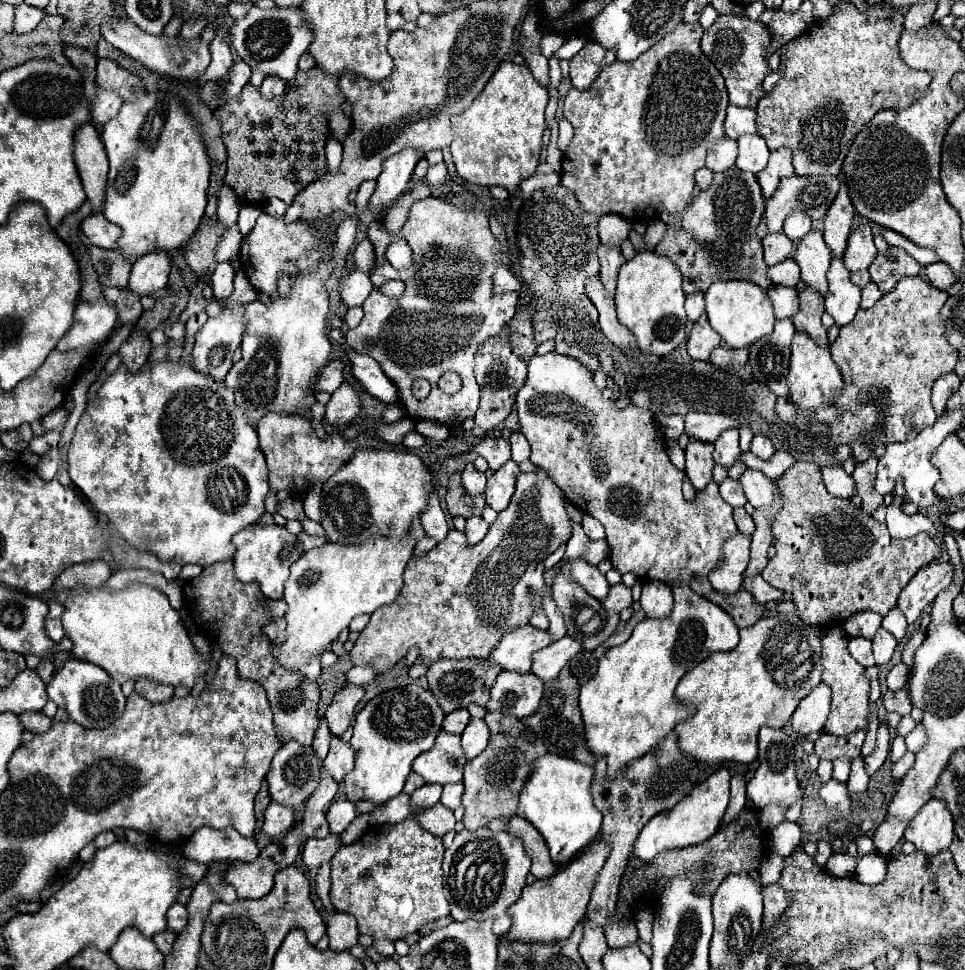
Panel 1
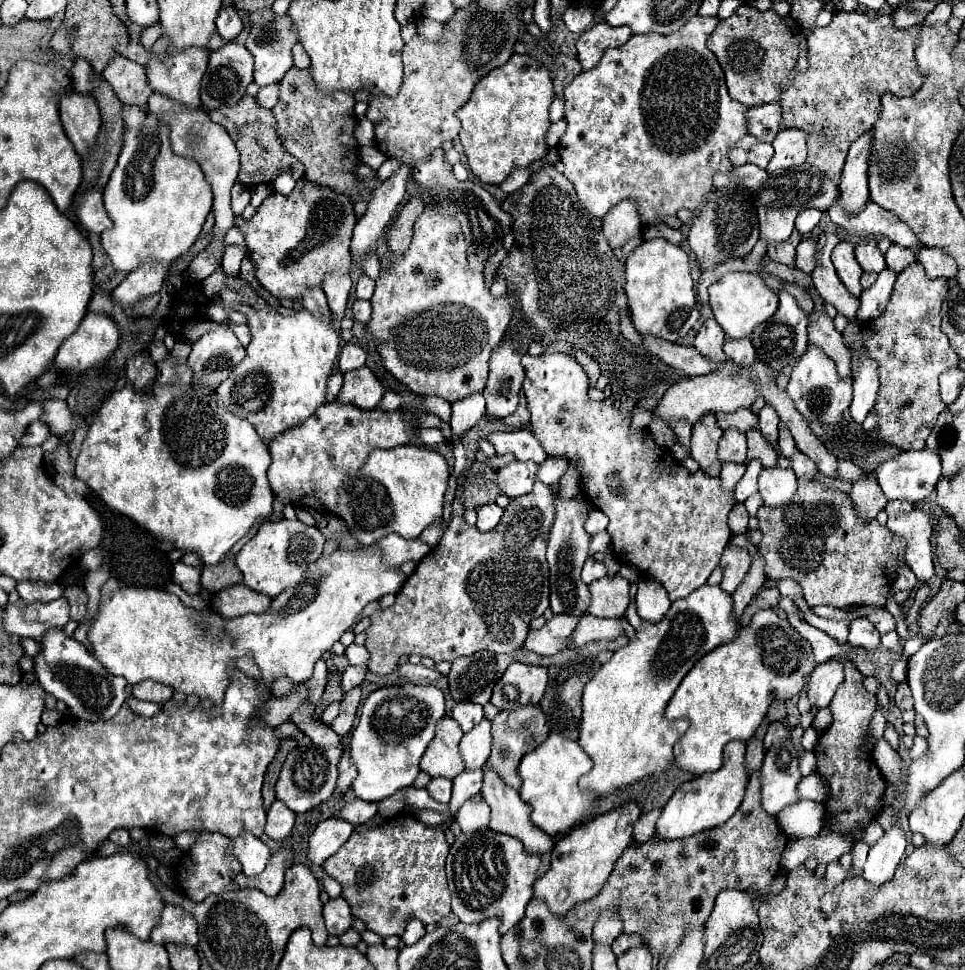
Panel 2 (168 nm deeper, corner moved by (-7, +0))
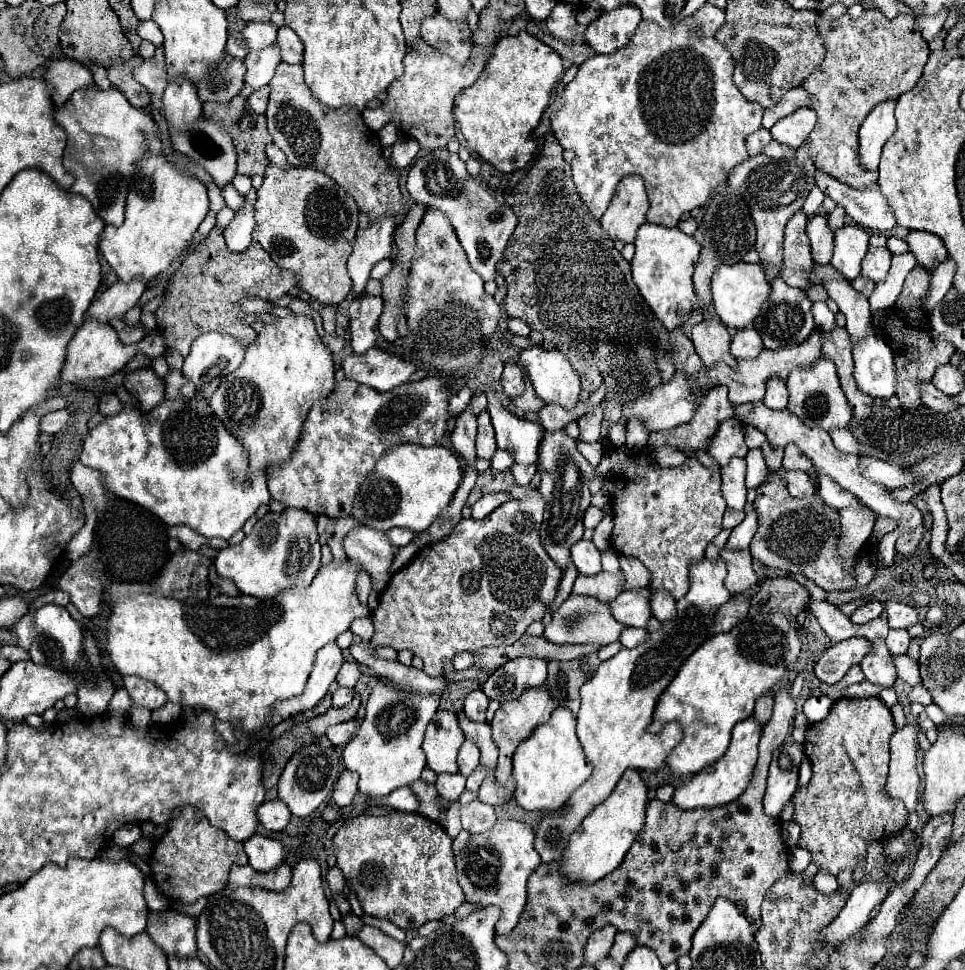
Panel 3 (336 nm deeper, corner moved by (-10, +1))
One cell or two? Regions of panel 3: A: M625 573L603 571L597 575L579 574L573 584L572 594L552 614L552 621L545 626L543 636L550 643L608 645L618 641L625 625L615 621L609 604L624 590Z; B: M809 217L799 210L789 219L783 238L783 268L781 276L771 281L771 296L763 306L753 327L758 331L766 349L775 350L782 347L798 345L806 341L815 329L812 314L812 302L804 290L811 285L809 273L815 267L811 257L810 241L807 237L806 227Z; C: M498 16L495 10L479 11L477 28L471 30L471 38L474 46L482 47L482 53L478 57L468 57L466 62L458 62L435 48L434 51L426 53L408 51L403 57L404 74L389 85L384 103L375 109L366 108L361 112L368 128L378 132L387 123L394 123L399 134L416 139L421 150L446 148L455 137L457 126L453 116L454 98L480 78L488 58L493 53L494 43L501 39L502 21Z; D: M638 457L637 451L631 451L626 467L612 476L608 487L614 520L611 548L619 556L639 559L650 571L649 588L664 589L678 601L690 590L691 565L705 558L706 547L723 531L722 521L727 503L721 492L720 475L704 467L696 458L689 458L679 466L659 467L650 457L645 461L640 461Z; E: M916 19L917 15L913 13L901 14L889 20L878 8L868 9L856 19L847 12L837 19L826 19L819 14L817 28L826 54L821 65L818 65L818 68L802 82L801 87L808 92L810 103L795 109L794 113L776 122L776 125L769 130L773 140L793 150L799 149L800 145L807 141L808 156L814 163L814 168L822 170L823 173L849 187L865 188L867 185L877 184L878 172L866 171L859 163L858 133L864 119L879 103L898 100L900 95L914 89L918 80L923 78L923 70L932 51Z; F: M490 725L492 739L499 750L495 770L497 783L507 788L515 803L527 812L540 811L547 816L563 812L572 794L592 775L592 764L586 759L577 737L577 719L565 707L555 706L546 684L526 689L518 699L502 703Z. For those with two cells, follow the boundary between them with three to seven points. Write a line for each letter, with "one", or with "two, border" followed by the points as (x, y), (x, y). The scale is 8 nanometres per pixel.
A: two, border (572, 594), (593, 596), (608, 604)
B: two, border (781, 276), (788, 284), (803, 290)
C: one
D: one
E: two, border (806, 106), (811, 108), (816, 115), (815, 124), (807, 135), (807, 140)
F: two, border (555, 706), (549, 718), (514, 749), (511, 759), (514, 780), (514, 790), (512, 793)

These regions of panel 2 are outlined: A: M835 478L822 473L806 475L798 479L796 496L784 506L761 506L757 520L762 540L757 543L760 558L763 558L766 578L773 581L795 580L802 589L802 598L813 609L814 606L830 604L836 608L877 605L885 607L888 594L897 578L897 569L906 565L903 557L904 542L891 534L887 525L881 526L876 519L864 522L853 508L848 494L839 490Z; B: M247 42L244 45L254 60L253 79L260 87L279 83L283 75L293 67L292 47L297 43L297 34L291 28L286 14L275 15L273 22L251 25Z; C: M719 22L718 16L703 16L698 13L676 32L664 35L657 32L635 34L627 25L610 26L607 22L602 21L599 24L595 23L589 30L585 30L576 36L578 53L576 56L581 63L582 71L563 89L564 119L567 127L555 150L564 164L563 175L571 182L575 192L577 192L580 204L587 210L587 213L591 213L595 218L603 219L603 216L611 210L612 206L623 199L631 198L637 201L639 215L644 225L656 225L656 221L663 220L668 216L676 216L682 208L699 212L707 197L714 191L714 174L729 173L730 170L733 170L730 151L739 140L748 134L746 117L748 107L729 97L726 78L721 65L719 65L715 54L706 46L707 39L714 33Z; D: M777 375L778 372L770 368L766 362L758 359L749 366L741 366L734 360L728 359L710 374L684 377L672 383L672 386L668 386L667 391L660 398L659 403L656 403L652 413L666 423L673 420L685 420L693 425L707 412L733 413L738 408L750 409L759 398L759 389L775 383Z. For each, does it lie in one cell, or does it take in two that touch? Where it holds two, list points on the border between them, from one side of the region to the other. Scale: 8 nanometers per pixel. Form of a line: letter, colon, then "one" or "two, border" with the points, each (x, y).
A: one
B: one
C: two, border (633, 34), (621, 45), (609, 47), (594, 66), (582, 71)
D: one

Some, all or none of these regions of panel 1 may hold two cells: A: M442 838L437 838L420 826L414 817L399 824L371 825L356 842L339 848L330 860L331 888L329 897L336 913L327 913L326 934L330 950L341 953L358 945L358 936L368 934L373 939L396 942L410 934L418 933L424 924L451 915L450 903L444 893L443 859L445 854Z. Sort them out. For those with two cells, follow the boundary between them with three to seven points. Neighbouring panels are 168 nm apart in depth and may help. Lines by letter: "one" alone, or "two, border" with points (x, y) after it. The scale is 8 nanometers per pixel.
A: two, border (337, 911), (348, 913), (355, 920), (357, 930), (360, 933)

